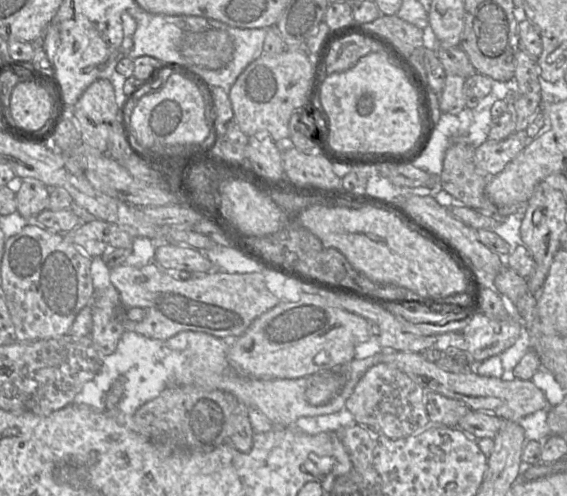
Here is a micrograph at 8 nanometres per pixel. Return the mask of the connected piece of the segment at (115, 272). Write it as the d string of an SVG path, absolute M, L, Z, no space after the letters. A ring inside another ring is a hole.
M123 264L112 268L110 282L120 295L119 321L125 331L166 341L181 331L190 330L207 333L230 342L241 336L257 317L281 303L268 290L263 276L259 273L229 274L210 271L204 274L206 275L178 280L161 271L155 264L148 264L143 267ZM133 307L145 309L146 315L142 321L136 322L128 319L126 310Z

